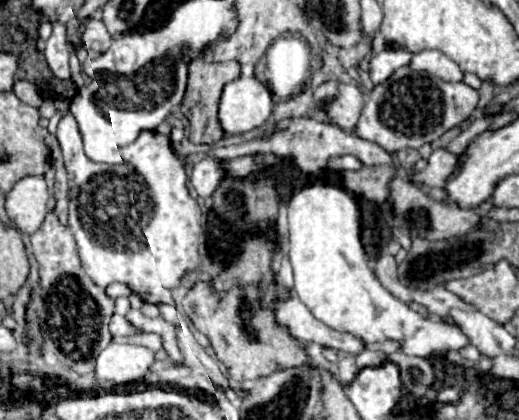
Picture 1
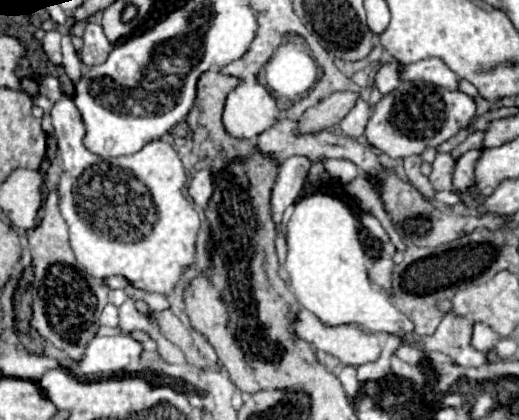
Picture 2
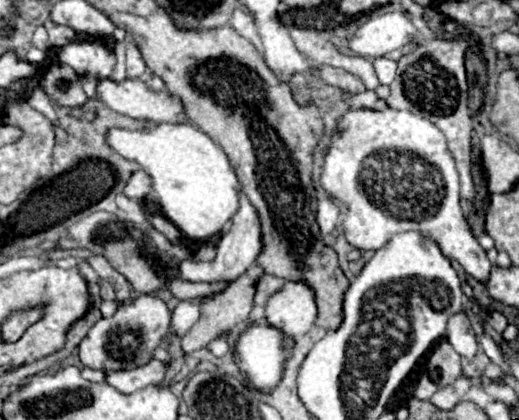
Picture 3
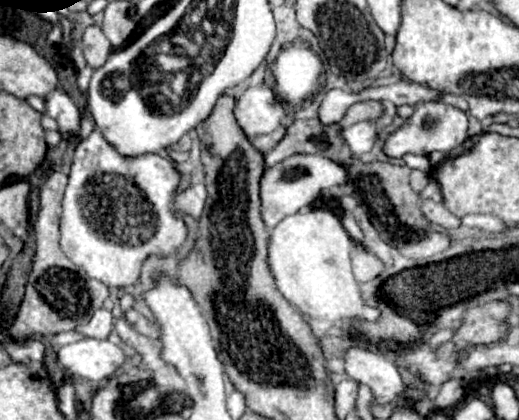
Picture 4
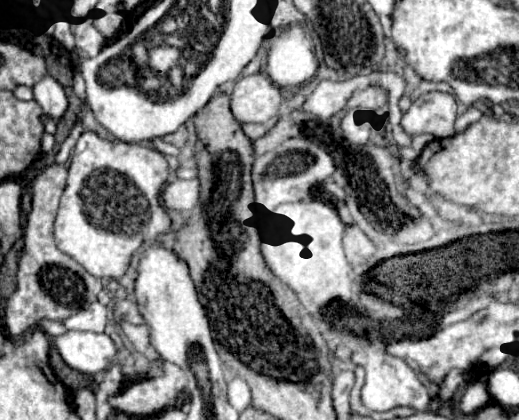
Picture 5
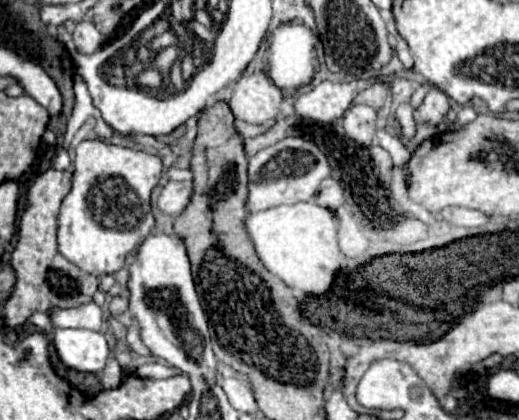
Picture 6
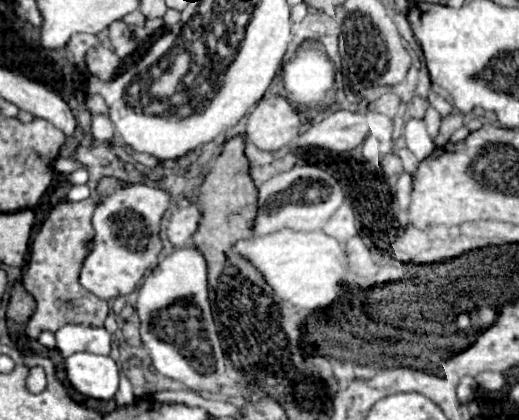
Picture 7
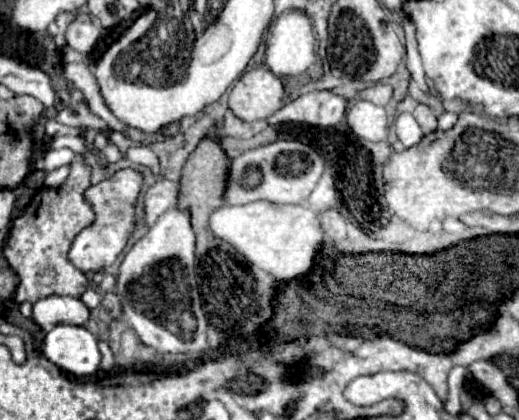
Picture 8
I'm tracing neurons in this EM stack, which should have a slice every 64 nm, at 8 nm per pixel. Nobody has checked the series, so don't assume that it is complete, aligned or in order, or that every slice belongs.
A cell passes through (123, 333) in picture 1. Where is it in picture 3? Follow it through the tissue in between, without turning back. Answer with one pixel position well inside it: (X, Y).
(385, 69)

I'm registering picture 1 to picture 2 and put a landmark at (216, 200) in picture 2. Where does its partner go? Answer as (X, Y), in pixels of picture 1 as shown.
(213, 191)

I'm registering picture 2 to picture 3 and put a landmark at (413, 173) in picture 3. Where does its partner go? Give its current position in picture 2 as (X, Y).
(102, 211)

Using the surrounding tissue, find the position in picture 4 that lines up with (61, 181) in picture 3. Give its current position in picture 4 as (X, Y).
(447, 298)

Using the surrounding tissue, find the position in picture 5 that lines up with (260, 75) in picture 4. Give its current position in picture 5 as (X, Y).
(254, 65)

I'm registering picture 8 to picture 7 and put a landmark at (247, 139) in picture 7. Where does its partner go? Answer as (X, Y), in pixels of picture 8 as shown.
(230, 112)

